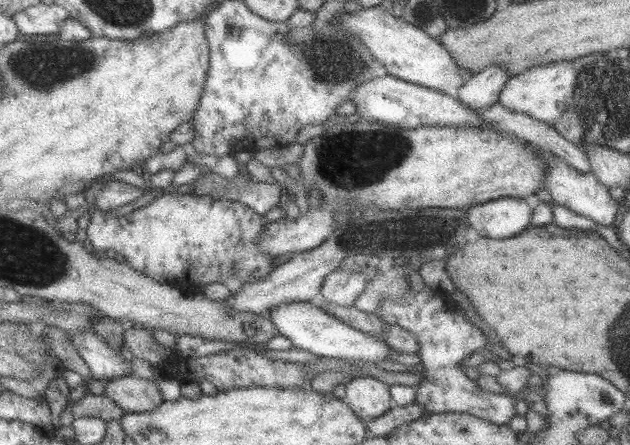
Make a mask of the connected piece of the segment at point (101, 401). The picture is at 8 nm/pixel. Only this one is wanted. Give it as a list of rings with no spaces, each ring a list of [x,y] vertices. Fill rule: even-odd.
[[[85,394],[75,403],[68,403],[68,408],[76,418],[96,417],[107,422],[121,420],[125,412],[117,402],[113,402],[107,395]]]

